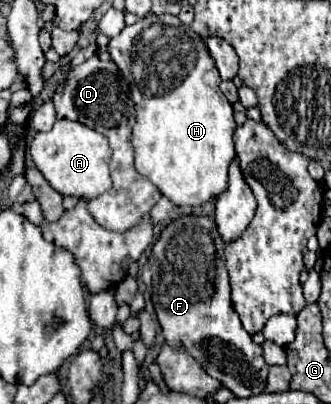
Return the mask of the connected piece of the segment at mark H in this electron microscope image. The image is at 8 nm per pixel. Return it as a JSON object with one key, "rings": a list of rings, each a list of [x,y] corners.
{"rings":[[[143,16],[107,44],[131,88],[137,122],[133,126],[135,168],[177,206],[201,206],[227,188],[227,168],[235,158],[233,106],[221,96],[221,76],[201,36],[175,16]]]}

